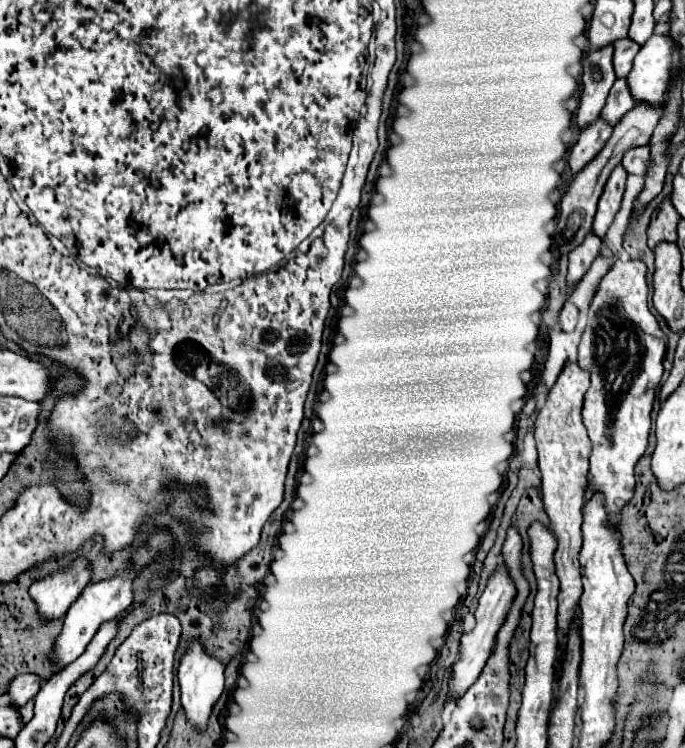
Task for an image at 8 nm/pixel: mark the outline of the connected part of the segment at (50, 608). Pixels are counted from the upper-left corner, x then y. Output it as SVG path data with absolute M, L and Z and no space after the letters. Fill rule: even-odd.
M76 560L68 572L60 572L38 580L30 586L30 596L34 598L42 618L52 620L66 614L70 604L80 596L88 584L90 572L84 560Z

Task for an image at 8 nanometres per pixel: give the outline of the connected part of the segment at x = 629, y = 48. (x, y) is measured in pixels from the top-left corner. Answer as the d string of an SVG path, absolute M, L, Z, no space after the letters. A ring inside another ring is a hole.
M620 38L614 42L614 70L618 78L626 78L630 68L632 68L632 60L638 54L640 46L630 40L630 38Z

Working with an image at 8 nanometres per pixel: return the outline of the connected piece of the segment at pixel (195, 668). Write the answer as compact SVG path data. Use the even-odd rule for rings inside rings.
M192 640L188 654L182 658L180 668L178 668L178 682L180 682L182 708L186 712L186 720L194 728L204 730L208 726L208 716L212 714L212 708L224 690L224 664L204 654L204 648L196 640Z

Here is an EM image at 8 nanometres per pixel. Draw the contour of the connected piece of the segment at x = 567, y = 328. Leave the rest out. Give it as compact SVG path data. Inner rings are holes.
M566 302L560 312L560 326L564 332L572 332L578 324L578 308L572 302Z

